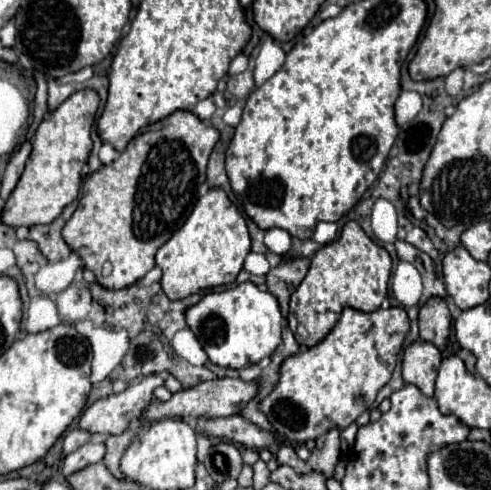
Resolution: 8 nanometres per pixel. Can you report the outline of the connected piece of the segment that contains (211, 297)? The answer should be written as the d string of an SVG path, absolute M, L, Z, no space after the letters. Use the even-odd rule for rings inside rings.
M242 282L236 288L206 294L186 312L186 322L200 340L208 358L222 368L234 370L258 364L278 348L278 344L282 342L280 320L282 314L278 300L252 282Z

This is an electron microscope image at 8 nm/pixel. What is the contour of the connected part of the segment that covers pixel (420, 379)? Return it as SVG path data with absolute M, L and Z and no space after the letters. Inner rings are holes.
M414 342L406 348L402 360L402 376L406 384L414 384L426 396L434 396L434 382L438 376L438 366L442 362L440 350L430 342Z

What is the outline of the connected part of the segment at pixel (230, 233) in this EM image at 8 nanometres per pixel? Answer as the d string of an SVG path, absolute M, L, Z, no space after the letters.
M220 188L202 196L184 226L158 250L156 266L162 270L160 286L170 300L182 300L206 288L232 284L250 252L250 234L242 214Z

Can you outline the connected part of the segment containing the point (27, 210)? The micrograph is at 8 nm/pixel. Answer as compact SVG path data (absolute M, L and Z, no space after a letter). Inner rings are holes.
M94 90L74 92L56 112L52 112L52 122L42 122L34 134L34 148L10 198L2 208L2 222L6 226L36 226L54 222L62 210L78 198L82 182L82 166L88 160L92 140L90 130L98 110L98 94Z

